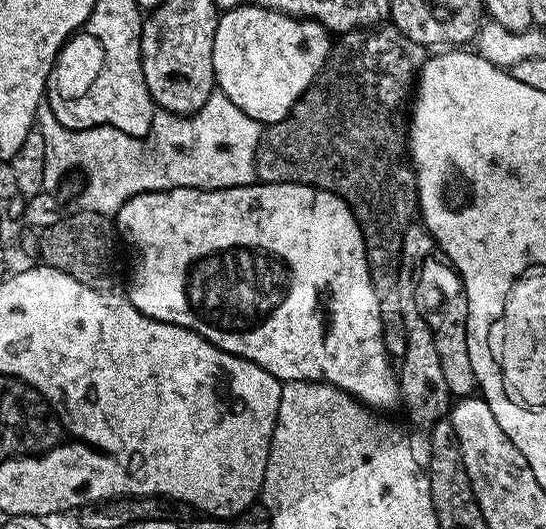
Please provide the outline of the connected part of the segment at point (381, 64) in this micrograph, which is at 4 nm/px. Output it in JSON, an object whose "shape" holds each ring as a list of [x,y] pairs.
{"shape":[[[380,25],[375,29],[361,29],[358,31],[343,32],[333,42],[332,54],[328,56],[328,62],[324,64],[323,69],[316,75],[316,80],[302,93],[302,97],[292,107],[289,113],[282,121],[269,123],[263,128],[260,144],[256,150],[256,179],[261,183],[301,183],[317,187],[323,191],[334,193],[346,201],[346,205],[352,209],[358,225],[362,229],[362,237],[366,245],[366,257],[368,258],[368,268],[370,277],[374,281],[374,293],[378,293],[378,305],[382,313],[382,325],[384,326],[384,344],[388,350],[389,356],[393,360],[403,360],[406,353],[406,321],[404,320],[404,309],[406,304],[398,298],[400,292],[400,262],[402,261],[402,237],[406,229],[411,227],[414,222],[414,216],[418,211],[416,202],[416,170],[412,168],[410,156],[406,150],[406,135],[403,130],[396,128],[396,114],[399,113],[400,107],[407,108],[410,103],[410,96],[418,82],[420,68],[424,65],[426,58],[425,48],[420,44],[410,41],[397,27],[391,25]]]}

